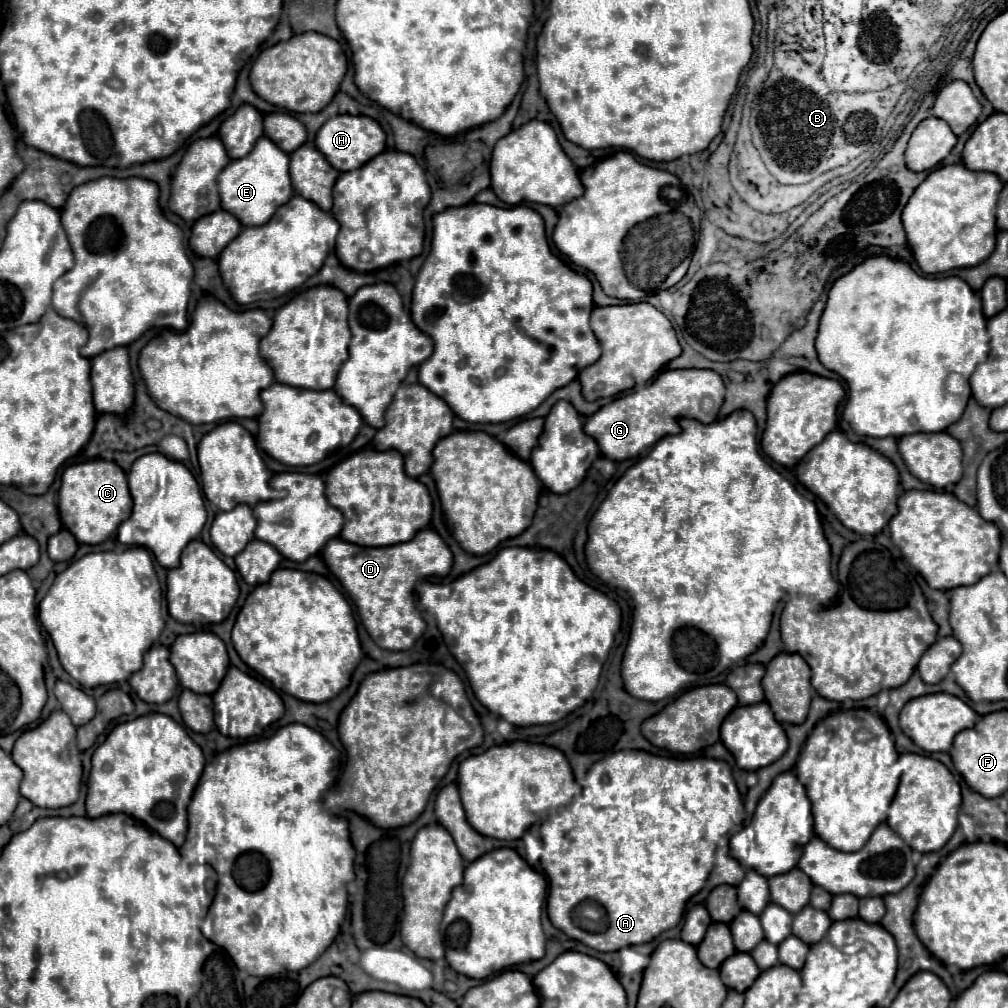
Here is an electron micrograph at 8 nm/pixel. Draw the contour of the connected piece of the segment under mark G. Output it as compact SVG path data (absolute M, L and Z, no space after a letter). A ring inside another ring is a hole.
M678 369L660 373L650 385L638 387L636 391L622 395L594 415L588 417L584 431L592 435L604 457L612 461L624 461L640 455L652 447L664 435L676 433L676 419L688 417L700 423L712 423L718 417L724 401L724 383L716 371L708 369ZM708 397L708 409L702 409L702 401Z

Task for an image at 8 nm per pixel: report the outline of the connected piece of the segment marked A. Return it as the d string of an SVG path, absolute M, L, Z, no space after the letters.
M630 749L630 751L614 753L606 759L602 759L600 763L594 763L584 779L582 797L570 807L570 813L568 815L552 815L540 827L542 853L540 864L548 875L548 881L552 877L550 893L548 893L548 901L546 901L546 911L548 911L552 925L556 929L564 931L570 939L576 939L596 951L618 951L628 945L640 945L640 943L648 943L648 941L656 939L660 933L678 925L688 899L704 887L704 883L714 867L714 855L716 855L716 845L718 845L720 837L724 837L726 833L740 827L742 821L744 821L744 805L740 801L738 787L732 779L732 771L726 761L716 761L716 759L706 759L706 757L674 759L674 757L658 757L658 755L650 755L646 751Z

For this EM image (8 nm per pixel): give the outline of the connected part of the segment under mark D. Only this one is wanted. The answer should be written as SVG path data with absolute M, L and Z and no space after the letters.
M422 529L412 541L390 547L360 547L336 537L326 543L322 559L356 603L358 615L370 637L376 641L376 645L388 651L410 649L426 629L414 601L416 583L430 581L447 585L442 579L452 567L450 549L432 529Z

